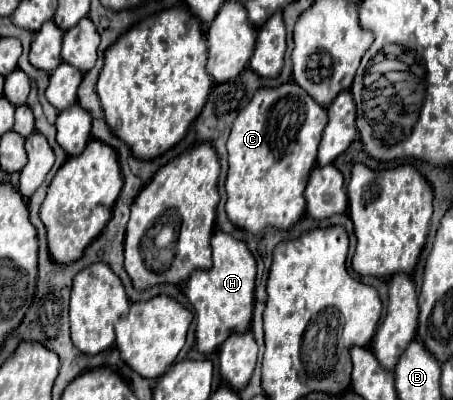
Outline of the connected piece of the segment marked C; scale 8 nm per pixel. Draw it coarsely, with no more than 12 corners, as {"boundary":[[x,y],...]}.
{"boundary":[[295,82],[235,118],[227,216],[259,234],[305,212],[327,112]]}

